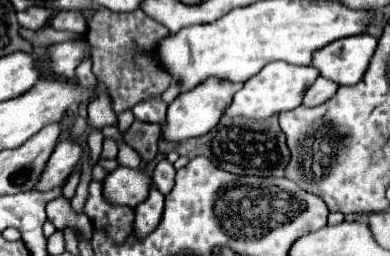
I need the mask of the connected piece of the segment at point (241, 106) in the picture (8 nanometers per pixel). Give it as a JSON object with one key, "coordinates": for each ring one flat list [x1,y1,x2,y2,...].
{"coordinates":[[270,62,256,76,252,76,250,80,244,82,242,90,234,96,226,114,262,120,262,118,270,118,272,114,292,110,302,104,304,92,310,88,310,84,314,84,314,80,318,76,320,76,320,72,314,66,294,66,294,64,286,64,286,62]]}

